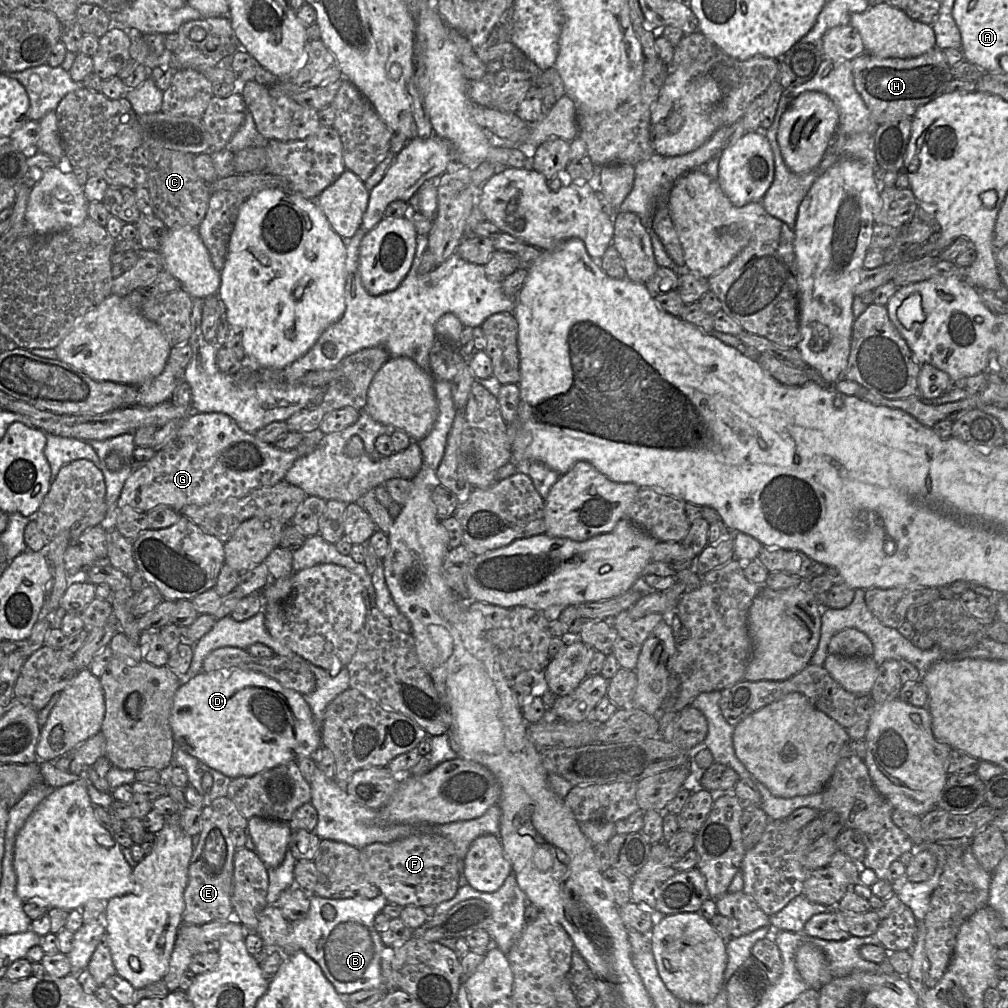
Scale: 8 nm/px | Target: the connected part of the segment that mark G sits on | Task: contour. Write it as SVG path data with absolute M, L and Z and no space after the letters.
M192 412L183 419L176 442L156 452L143 467L132 471L115 507L132 508L147 513L157 506L169 506L180 512L188 505L204 506L222 503L230 498L244 497L254 489L273 486L284 480L294 462L313 452L324 435L318 428L305 433L295 449L281 450L274 445L262 442L255 435L241 430L235 421L226 414Z

